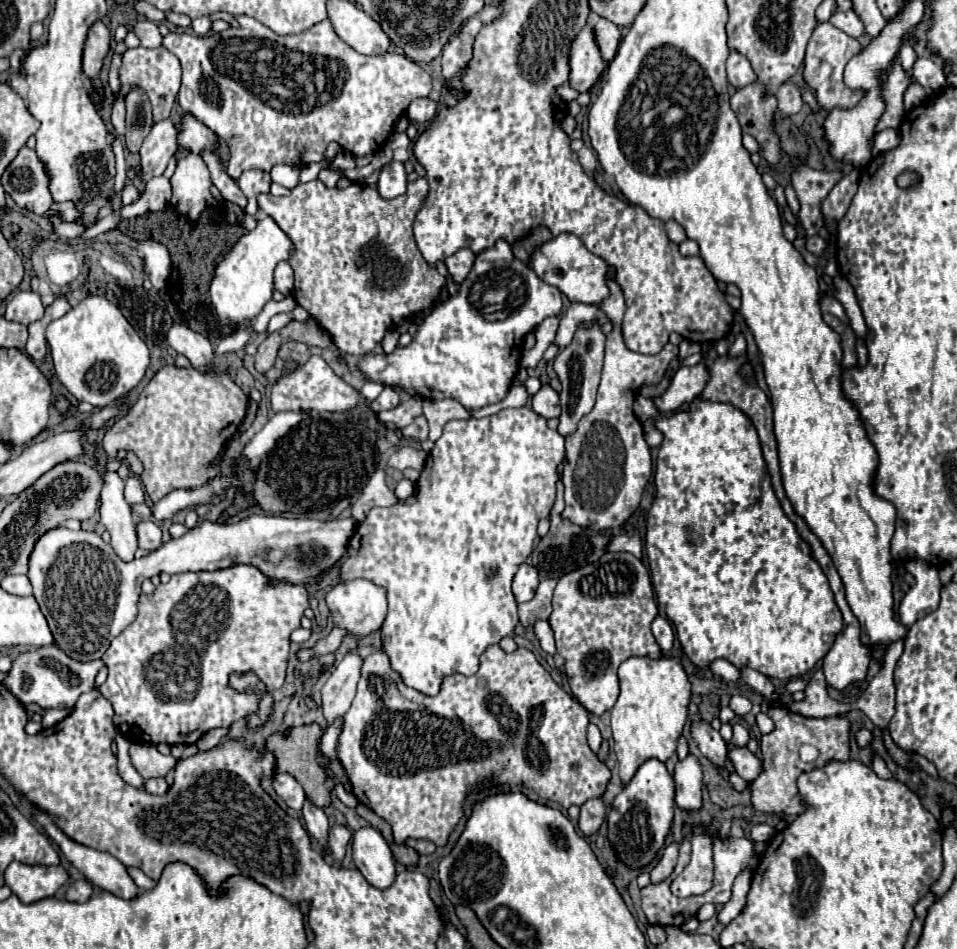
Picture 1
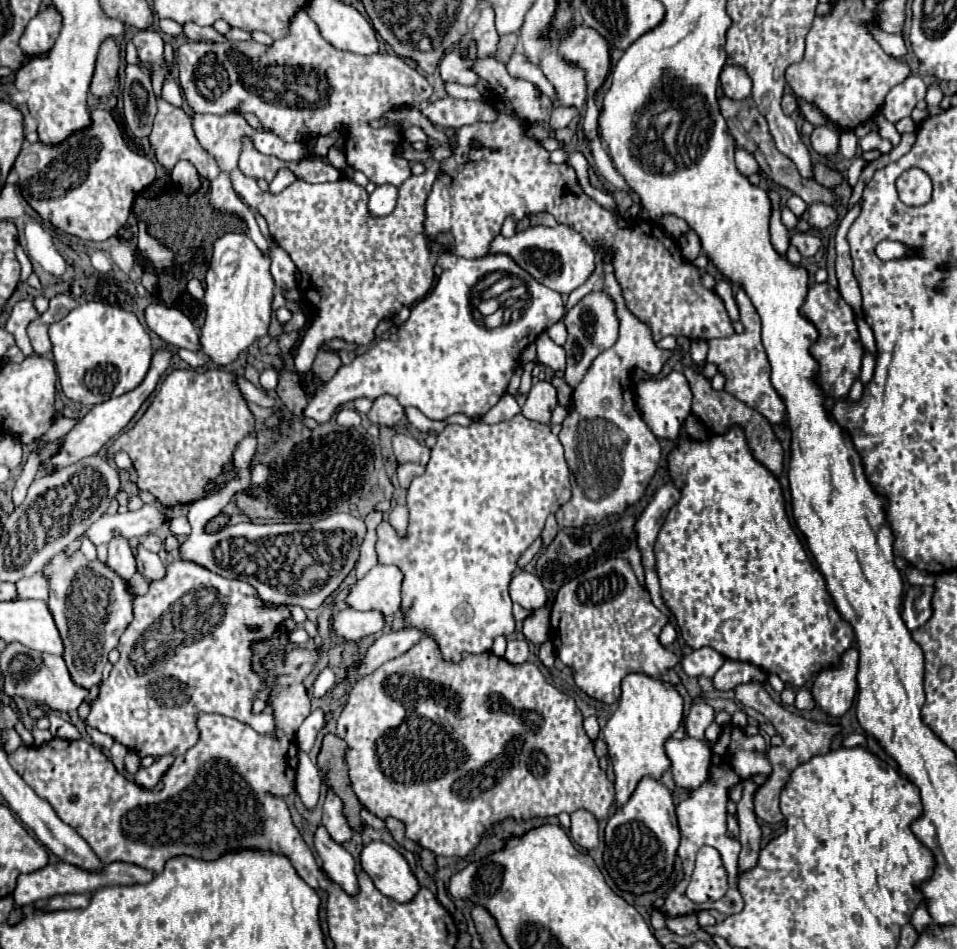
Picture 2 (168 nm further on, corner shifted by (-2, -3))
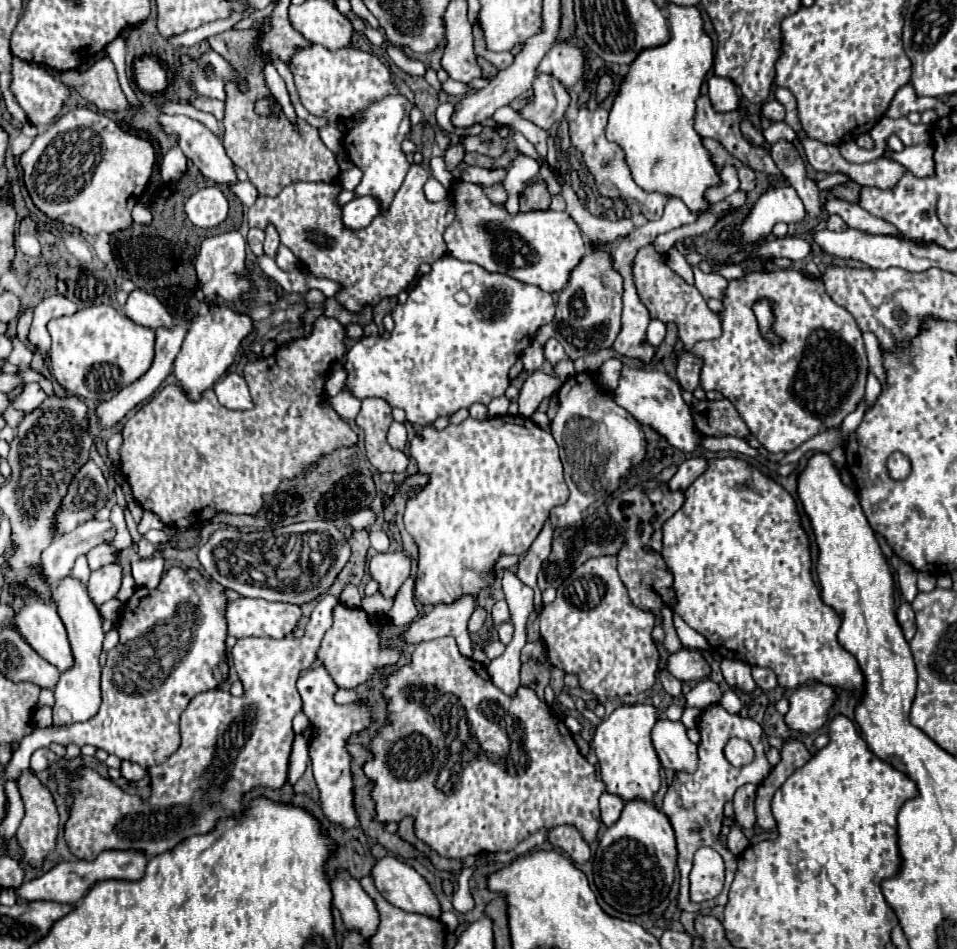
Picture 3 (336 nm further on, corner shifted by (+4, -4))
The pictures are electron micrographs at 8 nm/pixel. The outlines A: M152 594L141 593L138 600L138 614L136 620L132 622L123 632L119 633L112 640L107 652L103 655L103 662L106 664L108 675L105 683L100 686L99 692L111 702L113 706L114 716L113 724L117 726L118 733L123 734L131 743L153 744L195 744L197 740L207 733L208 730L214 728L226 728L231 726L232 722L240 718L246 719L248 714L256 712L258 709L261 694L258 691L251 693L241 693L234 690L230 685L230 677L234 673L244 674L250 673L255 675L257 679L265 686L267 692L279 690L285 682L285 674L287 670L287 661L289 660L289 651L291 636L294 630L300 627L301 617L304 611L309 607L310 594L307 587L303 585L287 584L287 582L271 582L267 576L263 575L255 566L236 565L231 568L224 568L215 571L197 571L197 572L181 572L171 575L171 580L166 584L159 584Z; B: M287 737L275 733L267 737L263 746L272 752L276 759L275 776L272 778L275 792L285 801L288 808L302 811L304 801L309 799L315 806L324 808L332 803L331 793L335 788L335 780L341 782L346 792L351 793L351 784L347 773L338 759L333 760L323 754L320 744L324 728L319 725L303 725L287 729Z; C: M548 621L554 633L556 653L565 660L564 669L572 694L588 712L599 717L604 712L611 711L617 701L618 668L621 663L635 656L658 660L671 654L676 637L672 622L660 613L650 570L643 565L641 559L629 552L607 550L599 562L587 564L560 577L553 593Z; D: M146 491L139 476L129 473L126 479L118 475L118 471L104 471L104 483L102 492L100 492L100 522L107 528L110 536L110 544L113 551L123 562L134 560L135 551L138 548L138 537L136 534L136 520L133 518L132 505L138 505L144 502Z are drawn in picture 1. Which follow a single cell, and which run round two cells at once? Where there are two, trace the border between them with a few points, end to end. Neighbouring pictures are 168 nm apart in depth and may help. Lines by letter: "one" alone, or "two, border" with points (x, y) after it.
A: one
B: two, border (276, 773), (290, 773), (301, 786), (306, 798)
C: two, border (659, 612), (652, 620), (651, 632), (664, 654)
D: two, border (124, 479), (124, 499), (130, 506)

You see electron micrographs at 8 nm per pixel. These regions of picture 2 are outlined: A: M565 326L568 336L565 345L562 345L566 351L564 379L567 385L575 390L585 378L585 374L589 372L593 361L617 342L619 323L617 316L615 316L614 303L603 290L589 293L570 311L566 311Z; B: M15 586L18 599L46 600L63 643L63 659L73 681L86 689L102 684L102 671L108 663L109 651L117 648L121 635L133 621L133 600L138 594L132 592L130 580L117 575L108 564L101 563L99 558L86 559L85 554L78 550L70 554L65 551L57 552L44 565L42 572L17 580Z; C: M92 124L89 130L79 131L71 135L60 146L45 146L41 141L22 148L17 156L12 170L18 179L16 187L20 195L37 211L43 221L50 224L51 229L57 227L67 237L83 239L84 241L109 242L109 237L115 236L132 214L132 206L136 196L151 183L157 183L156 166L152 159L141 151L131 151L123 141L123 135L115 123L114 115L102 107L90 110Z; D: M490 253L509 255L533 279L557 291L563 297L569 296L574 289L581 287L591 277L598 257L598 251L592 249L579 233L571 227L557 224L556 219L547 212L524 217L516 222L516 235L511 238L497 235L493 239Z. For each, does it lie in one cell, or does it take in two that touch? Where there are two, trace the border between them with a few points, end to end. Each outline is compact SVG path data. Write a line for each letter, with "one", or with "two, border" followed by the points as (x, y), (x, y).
A: one
B: two, border (42, 572), (41, 576), (47, 583), (48, 596), (46, 600)
C: one
D: two, border (558, 224), (554, 226), (529, 226), (516, 232)

